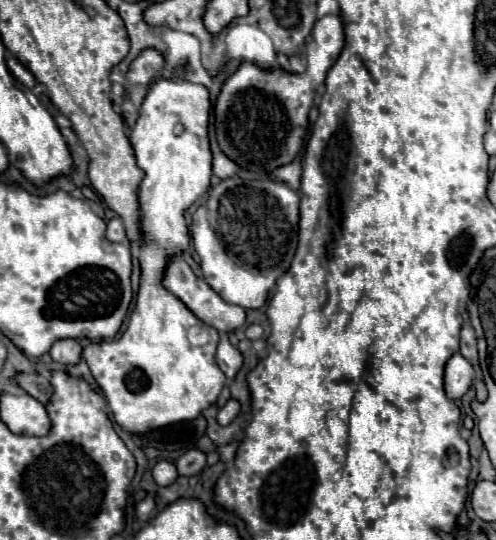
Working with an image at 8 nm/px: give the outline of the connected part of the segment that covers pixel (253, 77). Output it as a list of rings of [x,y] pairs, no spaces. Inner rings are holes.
[[[323,16],[315,22],[311,40],[305,44],[307,68],[301,74],[291,74],[281,68],[265,70],[257,64],[241,62],[223,82],[215,100],[215,138],[221,152],[239,168],[249,172],[273,172],[299,156],[309,134],[307,116],[317,88],[345,44],[341,24],[339,16]]]

